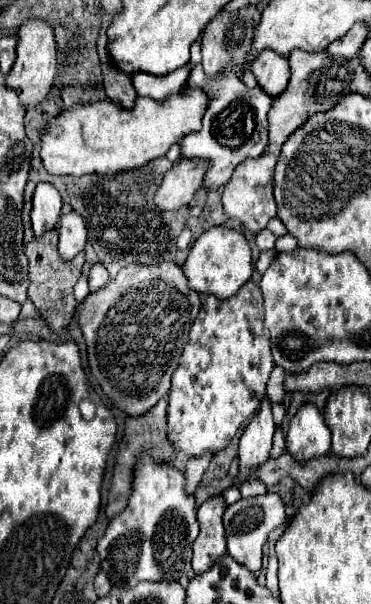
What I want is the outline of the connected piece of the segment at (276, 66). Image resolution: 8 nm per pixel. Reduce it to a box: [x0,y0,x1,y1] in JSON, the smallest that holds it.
[250,49,290,97]

